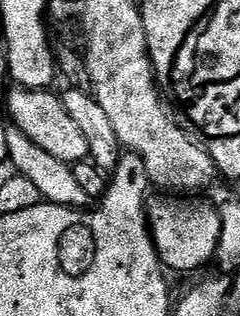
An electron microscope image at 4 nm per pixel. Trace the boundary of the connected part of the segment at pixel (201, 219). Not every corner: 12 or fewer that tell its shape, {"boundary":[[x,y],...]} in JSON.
{"boundary":[[197,197],[149,201],[162,264],[195,271],[216,256],[221,215]]}

